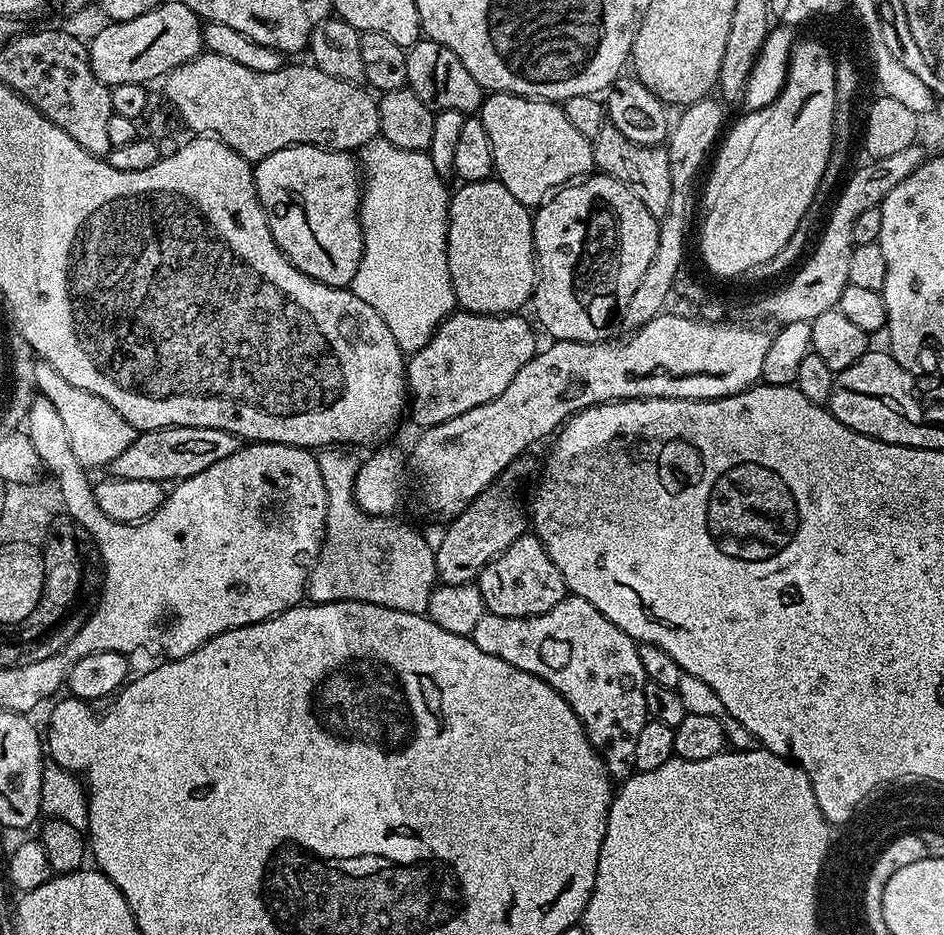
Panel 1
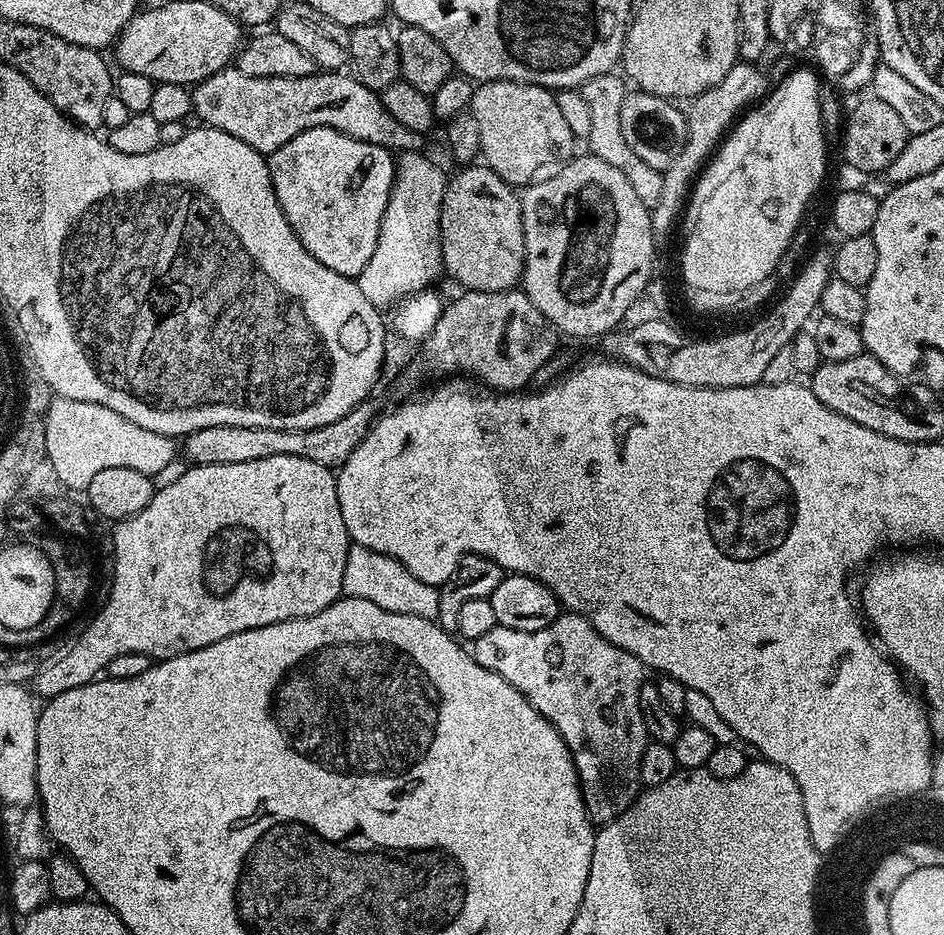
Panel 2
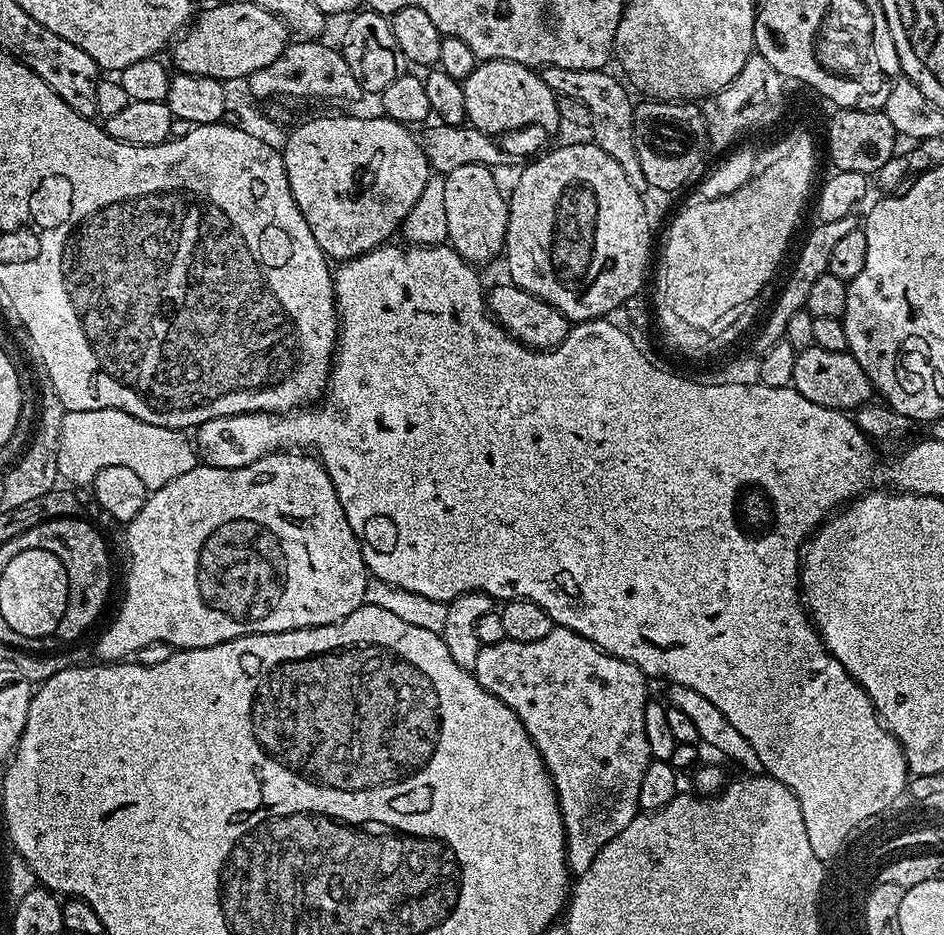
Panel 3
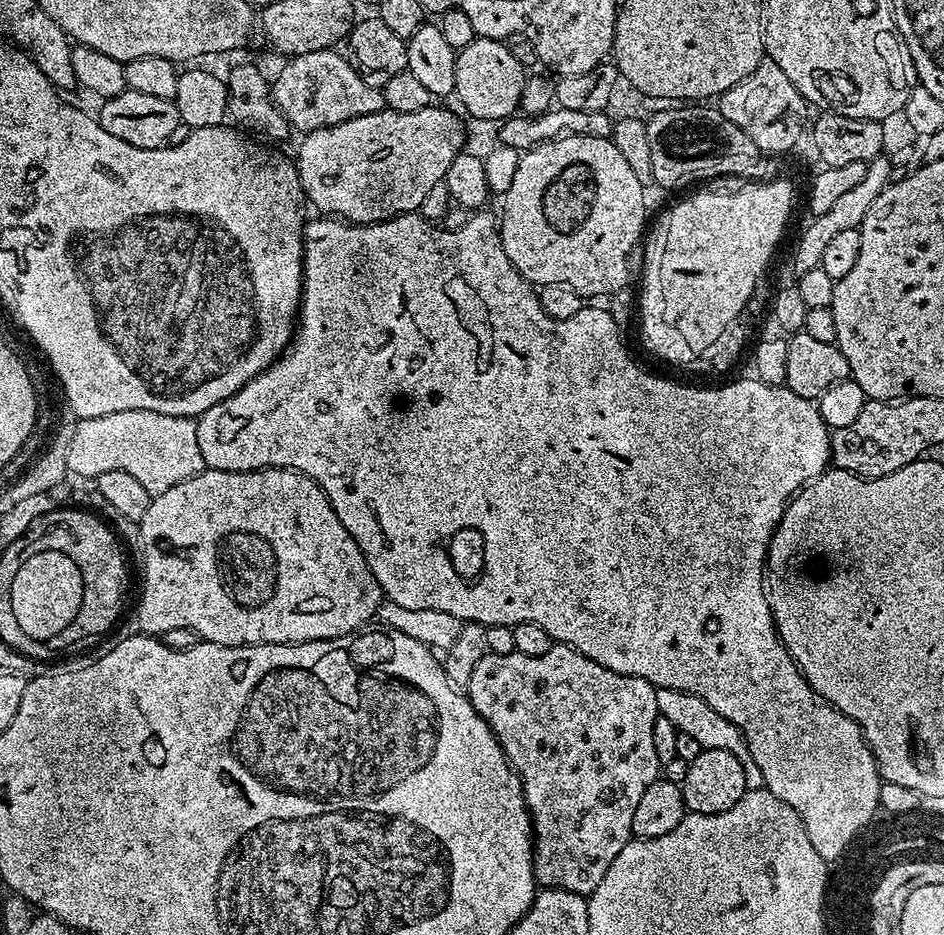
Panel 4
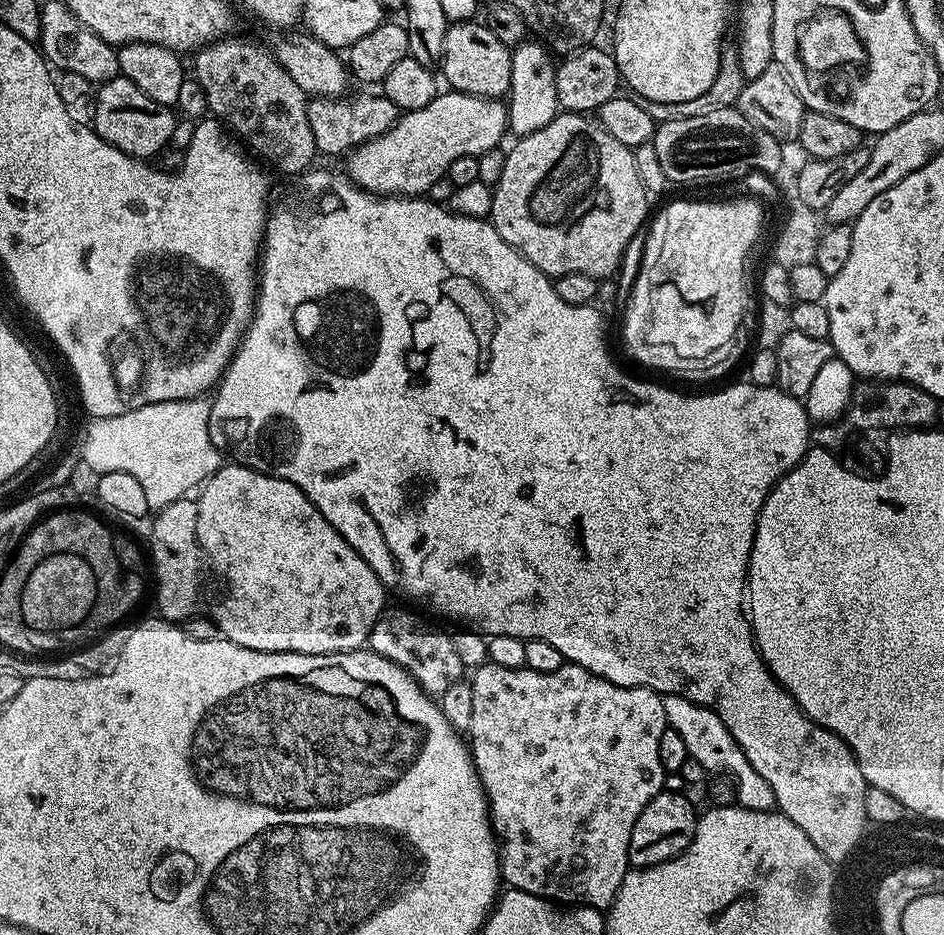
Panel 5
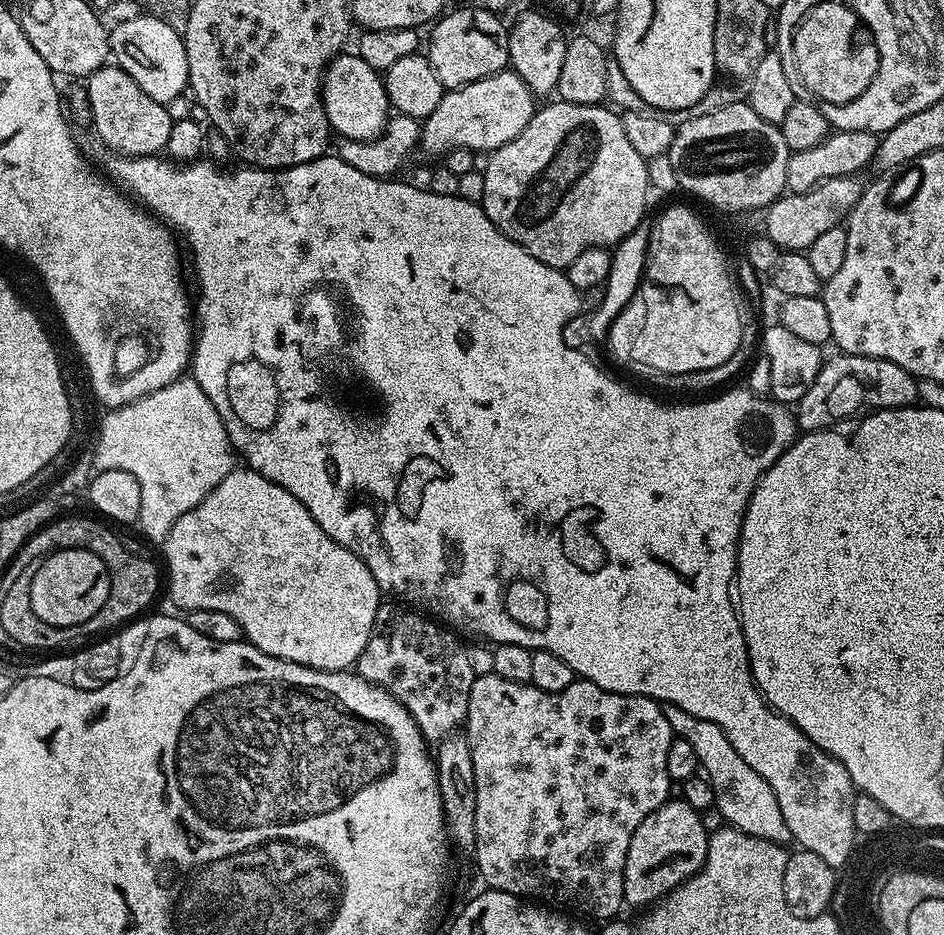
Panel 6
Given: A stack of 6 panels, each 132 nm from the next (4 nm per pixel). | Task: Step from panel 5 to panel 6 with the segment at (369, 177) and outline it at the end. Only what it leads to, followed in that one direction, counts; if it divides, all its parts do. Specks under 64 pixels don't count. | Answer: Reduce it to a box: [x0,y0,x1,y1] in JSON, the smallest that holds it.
[419,70,537,158]

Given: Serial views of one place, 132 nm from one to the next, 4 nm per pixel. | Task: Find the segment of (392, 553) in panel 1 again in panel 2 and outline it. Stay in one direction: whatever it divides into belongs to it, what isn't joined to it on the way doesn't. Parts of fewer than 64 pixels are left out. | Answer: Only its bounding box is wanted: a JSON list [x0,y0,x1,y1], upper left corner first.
[342,544,440,620]

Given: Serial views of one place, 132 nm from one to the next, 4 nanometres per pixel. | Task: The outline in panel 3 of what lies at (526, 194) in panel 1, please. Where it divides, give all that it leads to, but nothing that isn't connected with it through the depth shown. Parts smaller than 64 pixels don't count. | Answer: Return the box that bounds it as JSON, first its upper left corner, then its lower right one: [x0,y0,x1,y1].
[462,60,562,138]

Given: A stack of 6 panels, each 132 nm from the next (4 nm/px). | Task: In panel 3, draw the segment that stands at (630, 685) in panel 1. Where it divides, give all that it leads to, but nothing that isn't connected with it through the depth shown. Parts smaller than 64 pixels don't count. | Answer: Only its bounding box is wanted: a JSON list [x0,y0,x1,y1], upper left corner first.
[474,626,652,873]

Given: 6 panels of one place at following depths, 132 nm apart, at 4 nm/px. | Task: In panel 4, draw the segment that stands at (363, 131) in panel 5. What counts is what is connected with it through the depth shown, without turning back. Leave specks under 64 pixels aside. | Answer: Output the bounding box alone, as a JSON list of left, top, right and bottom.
[271,48,385,134]

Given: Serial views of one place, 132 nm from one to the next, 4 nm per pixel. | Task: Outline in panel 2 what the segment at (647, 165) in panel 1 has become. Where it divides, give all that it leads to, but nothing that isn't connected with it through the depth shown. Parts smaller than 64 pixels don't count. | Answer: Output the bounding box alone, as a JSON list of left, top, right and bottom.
[580,72,663,208]

